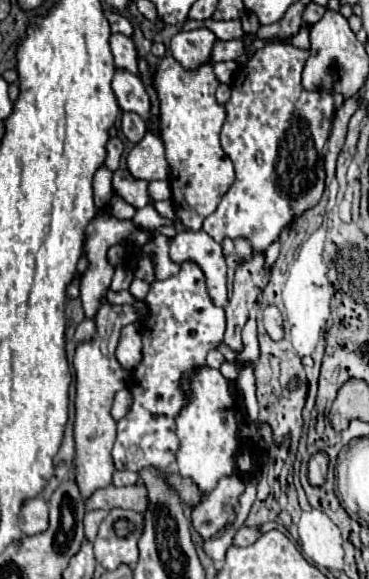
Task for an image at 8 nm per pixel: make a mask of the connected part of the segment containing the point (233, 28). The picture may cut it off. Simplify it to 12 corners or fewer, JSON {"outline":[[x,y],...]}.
{"outline":[[239,19],[188,21],[186,29],[207,27],[222,41],[244,35]]}

